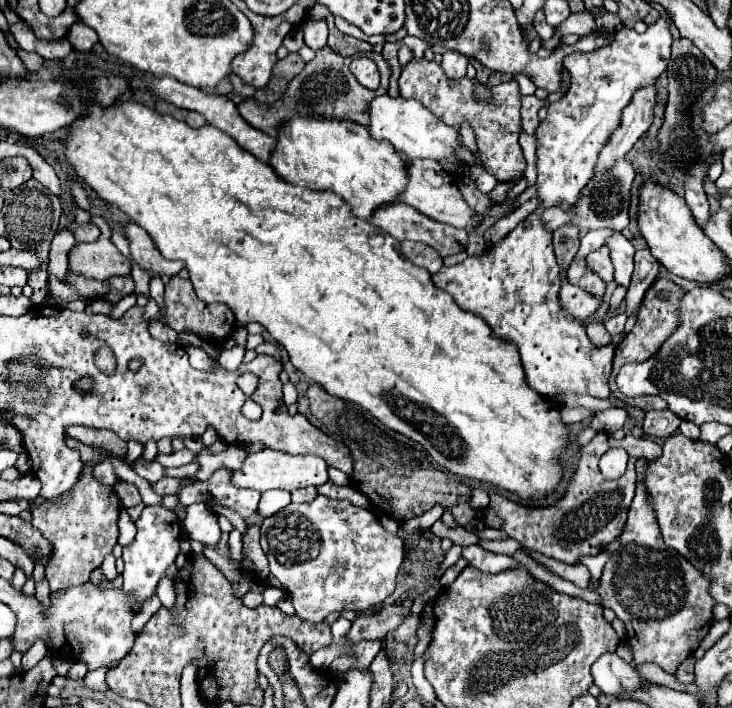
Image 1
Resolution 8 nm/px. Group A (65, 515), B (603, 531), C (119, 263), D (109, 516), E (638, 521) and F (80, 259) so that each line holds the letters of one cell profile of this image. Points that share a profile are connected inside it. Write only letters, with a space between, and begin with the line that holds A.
A D
B
C F
E

